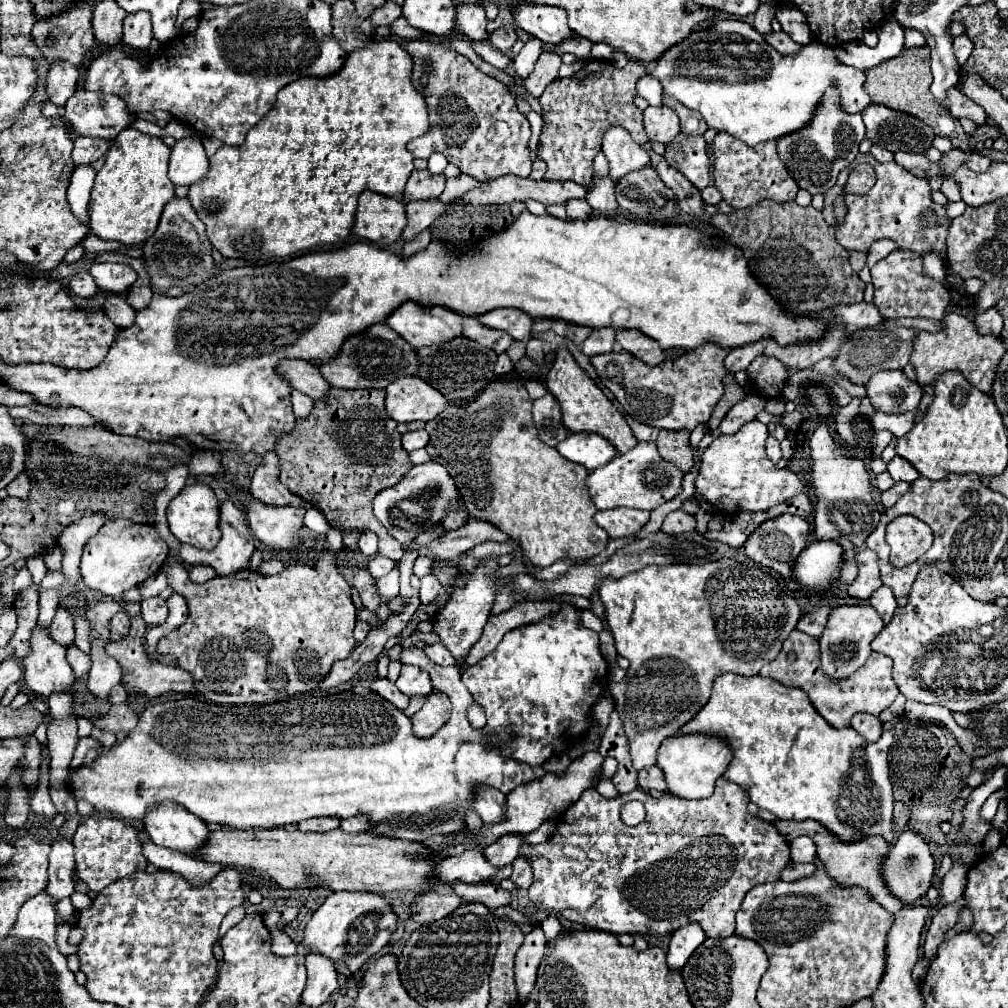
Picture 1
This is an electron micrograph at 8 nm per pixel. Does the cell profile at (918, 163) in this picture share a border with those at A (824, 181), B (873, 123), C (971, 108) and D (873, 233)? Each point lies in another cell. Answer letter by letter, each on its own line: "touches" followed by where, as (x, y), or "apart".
A: apart
B: touches (909, 152)
C: apart
D: touches (908, 170)

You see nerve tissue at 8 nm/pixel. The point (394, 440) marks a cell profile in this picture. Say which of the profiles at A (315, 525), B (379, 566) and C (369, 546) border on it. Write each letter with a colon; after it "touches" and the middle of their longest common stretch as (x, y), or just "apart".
A: touches (323, 515)
B: touches (386, 557)
C: touches (376, 536)

